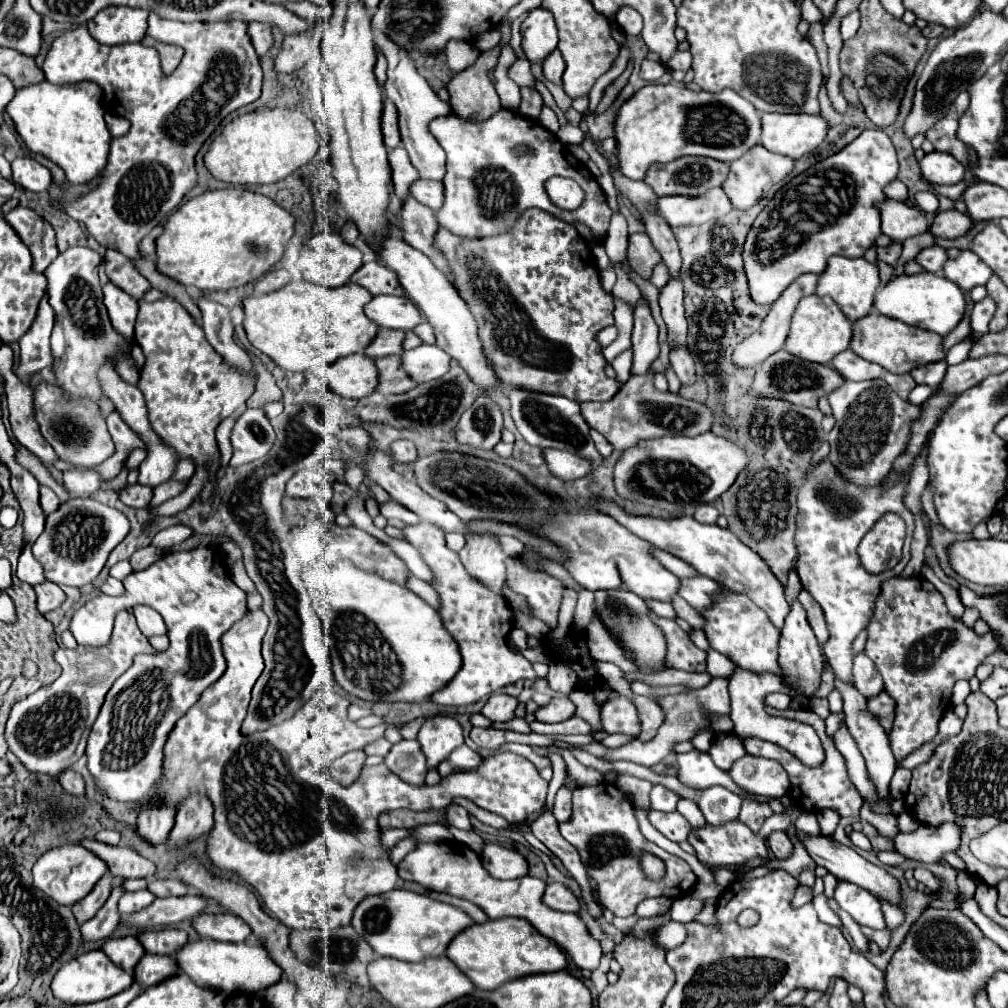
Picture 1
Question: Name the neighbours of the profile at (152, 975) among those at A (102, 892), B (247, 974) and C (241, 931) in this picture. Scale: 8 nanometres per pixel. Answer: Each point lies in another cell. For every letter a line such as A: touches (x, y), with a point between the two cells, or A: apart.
A: apart
B: touches (176, 963)
C: apart

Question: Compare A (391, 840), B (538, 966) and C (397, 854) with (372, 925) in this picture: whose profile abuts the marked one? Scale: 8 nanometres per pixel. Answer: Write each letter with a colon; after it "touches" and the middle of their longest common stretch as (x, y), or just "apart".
A: apart
B: touches (456, 935)
C: apart

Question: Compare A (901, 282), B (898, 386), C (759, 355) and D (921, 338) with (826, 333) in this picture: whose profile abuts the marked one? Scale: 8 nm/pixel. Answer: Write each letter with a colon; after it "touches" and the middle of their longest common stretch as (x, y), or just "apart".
A: apart
B: apart
C: touches (793, 314)
D: touches (851, 336)

